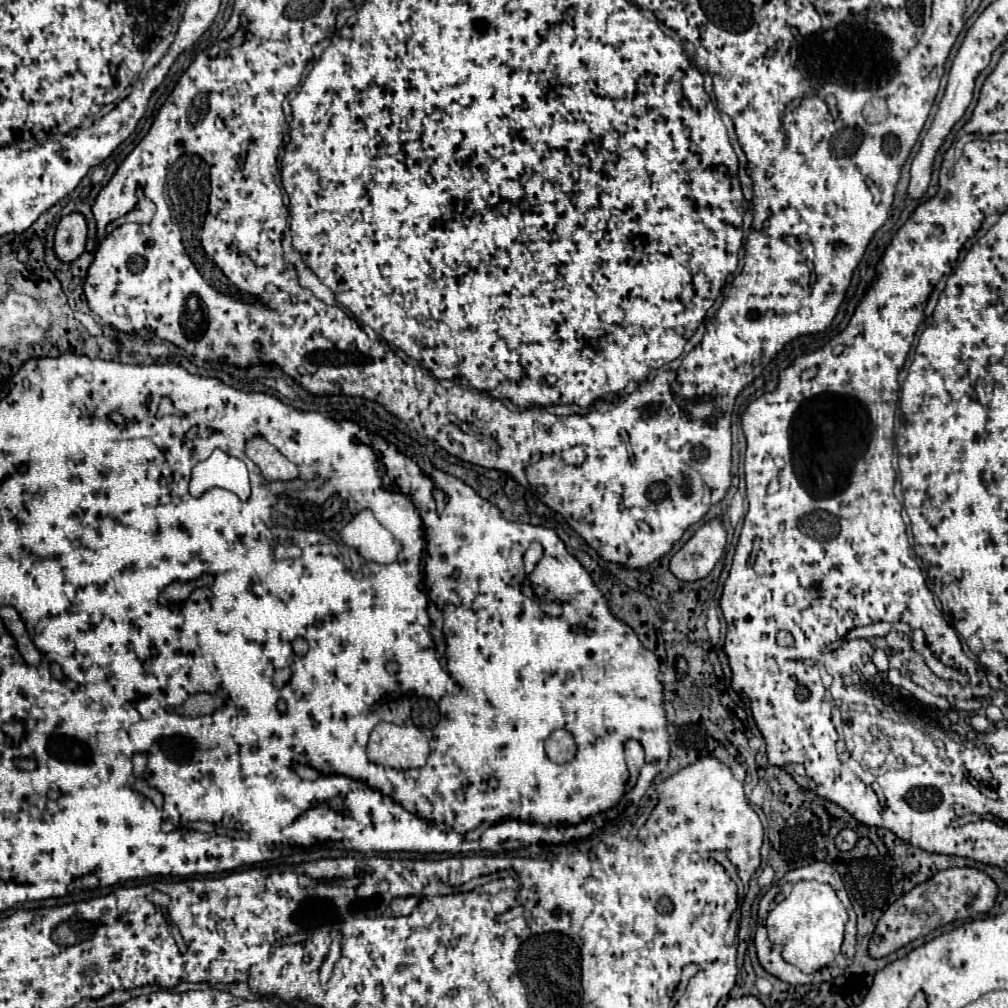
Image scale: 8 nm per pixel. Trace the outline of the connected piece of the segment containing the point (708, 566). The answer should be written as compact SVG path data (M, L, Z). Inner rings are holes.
M719 518L703 524L691 536L691 540L675 552L675 556L671 558L671 572L687 582L705 578L713 570L715 562L721 558L725 550L725 540L727 534Z

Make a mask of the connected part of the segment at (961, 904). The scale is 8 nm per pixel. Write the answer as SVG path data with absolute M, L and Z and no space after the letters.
M947 868L931 876L929 880L917 884L913 890L897 898L885 914L879 918L873 938L869 940L869 954L873 958L883 958L901 946L913 942L915 938L931 934L935 928L945 926L953 920L965 920L975 914L989 912L999 894L999 886L991 876L977 868Z

